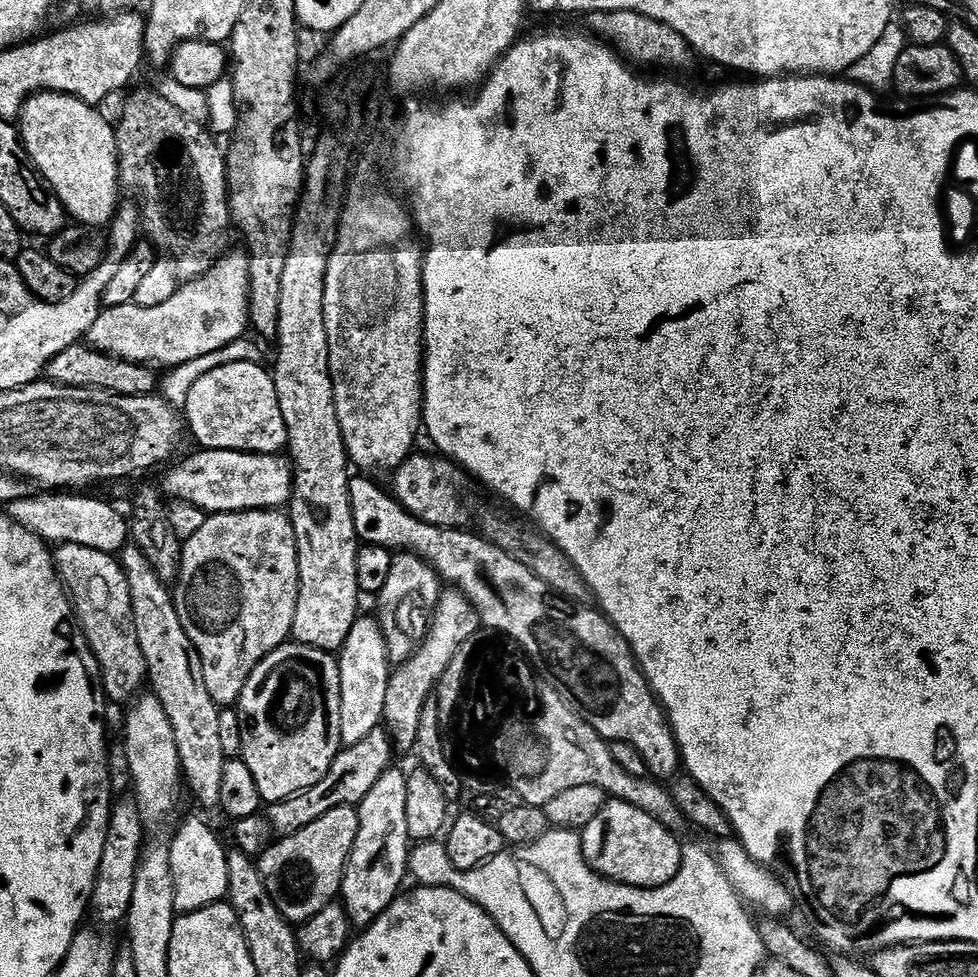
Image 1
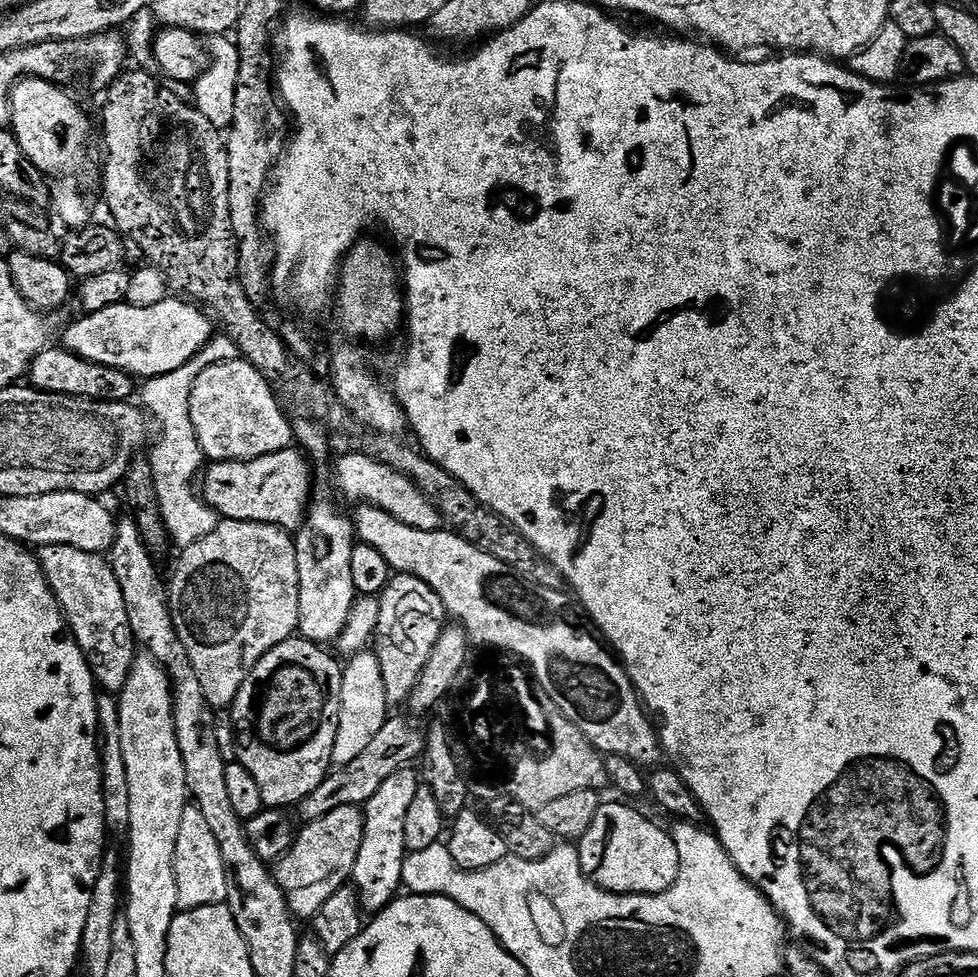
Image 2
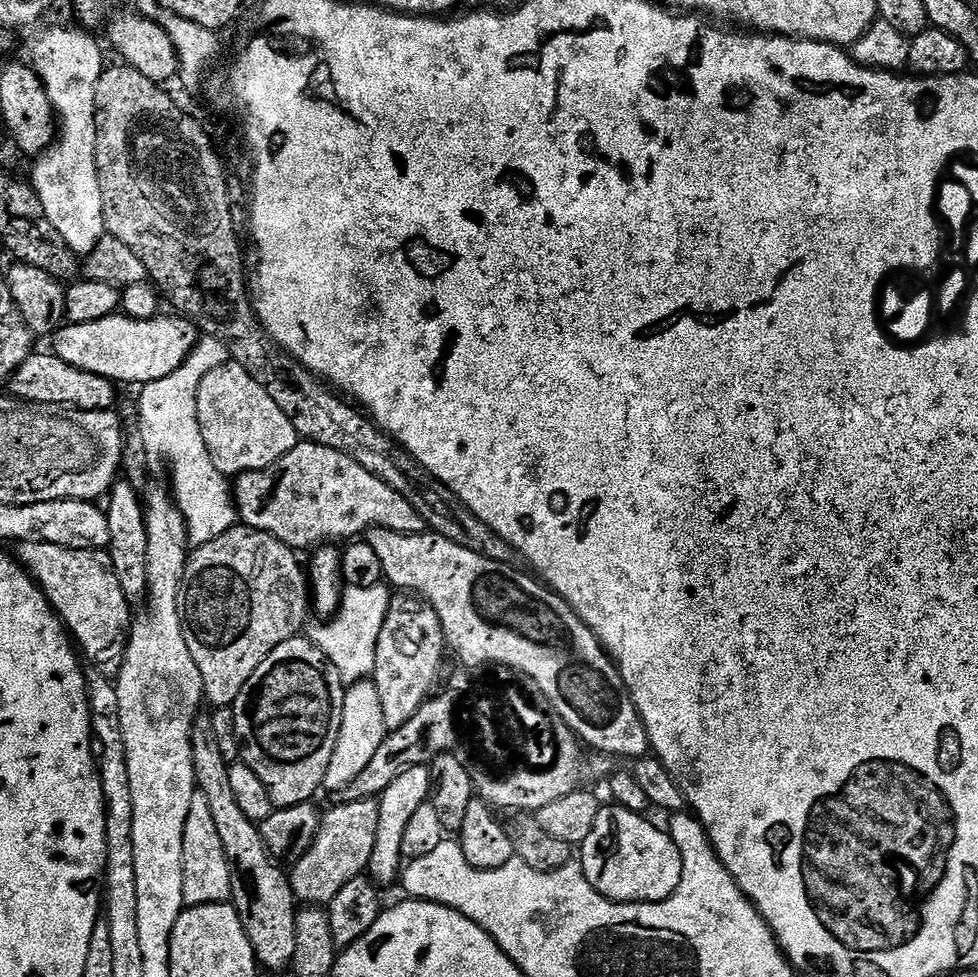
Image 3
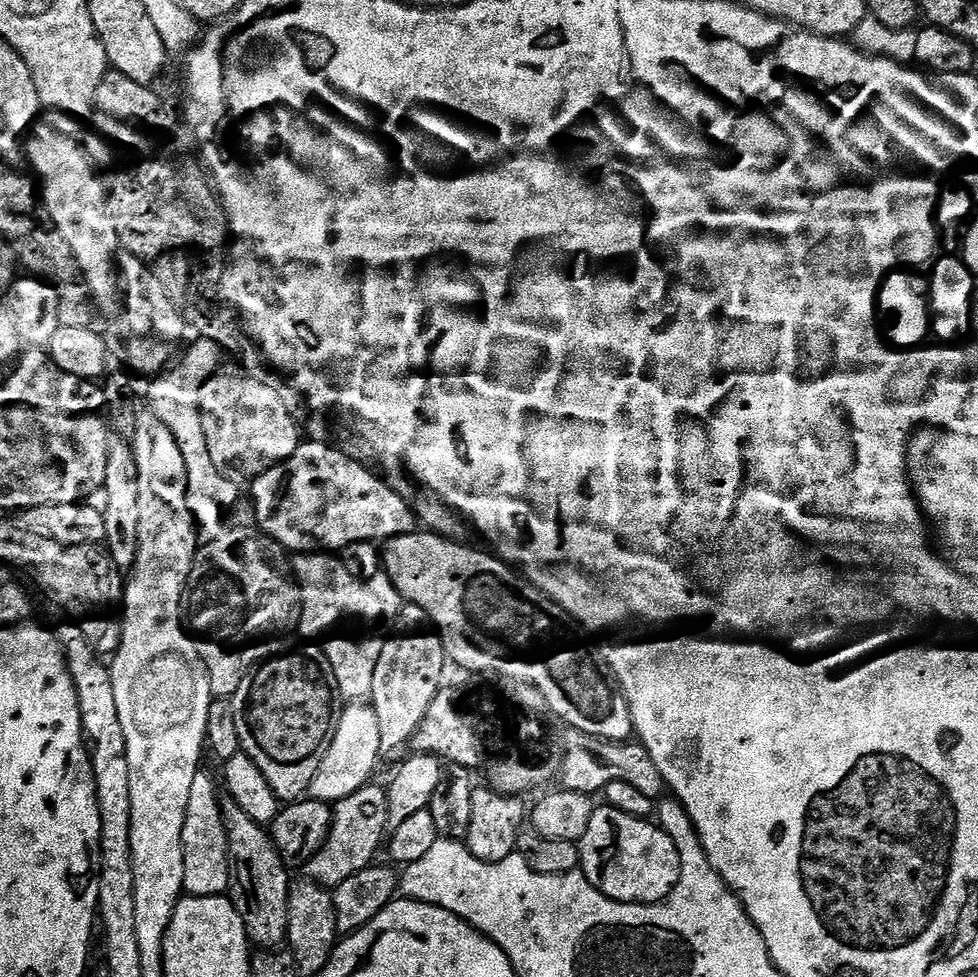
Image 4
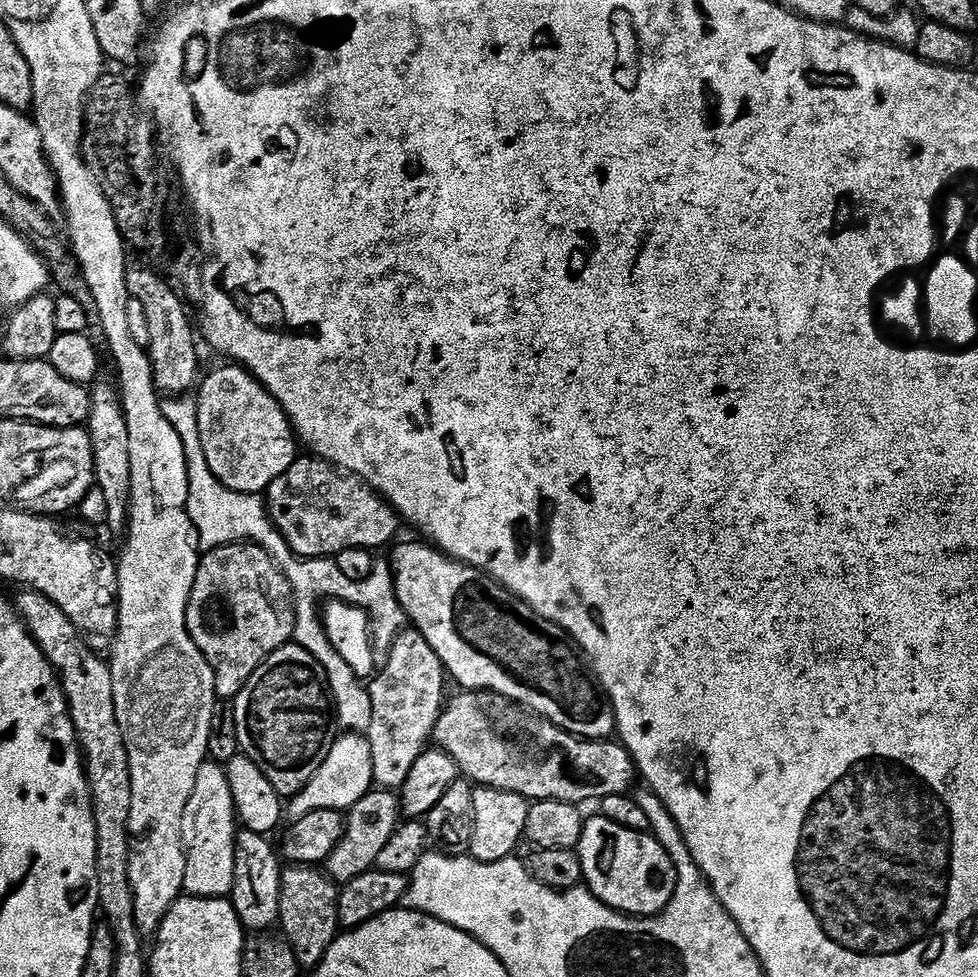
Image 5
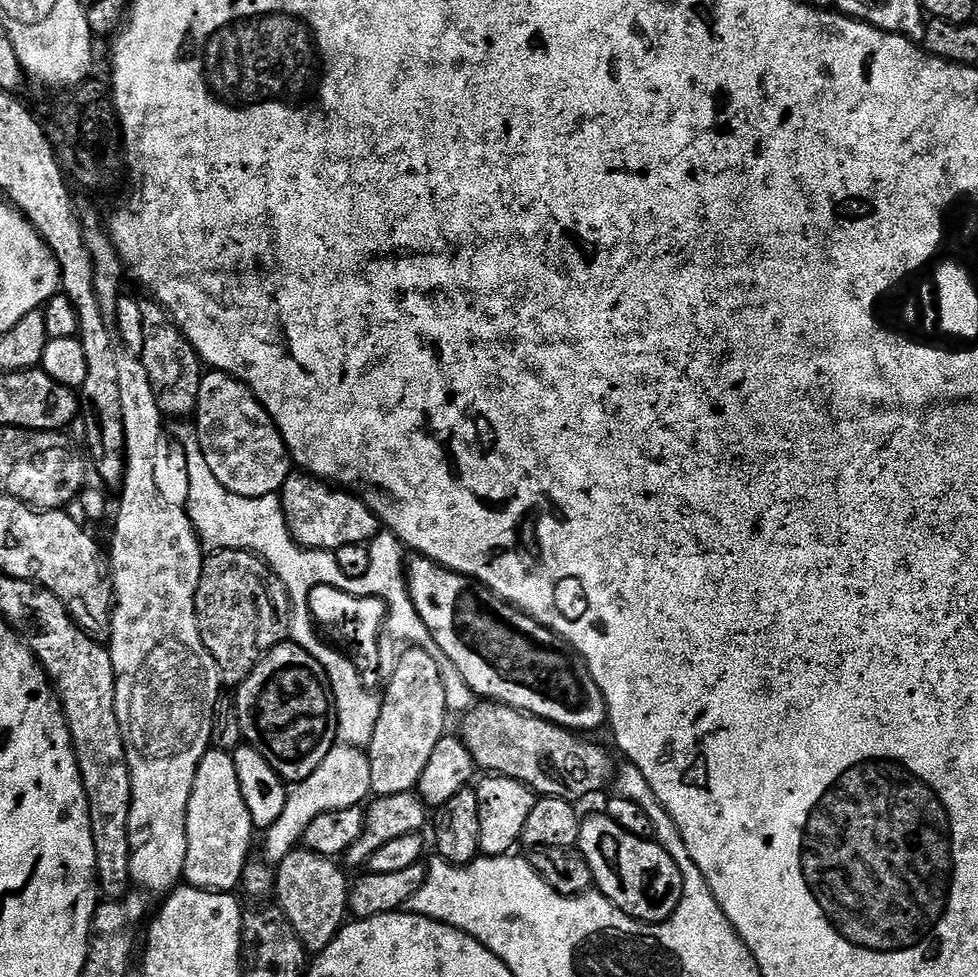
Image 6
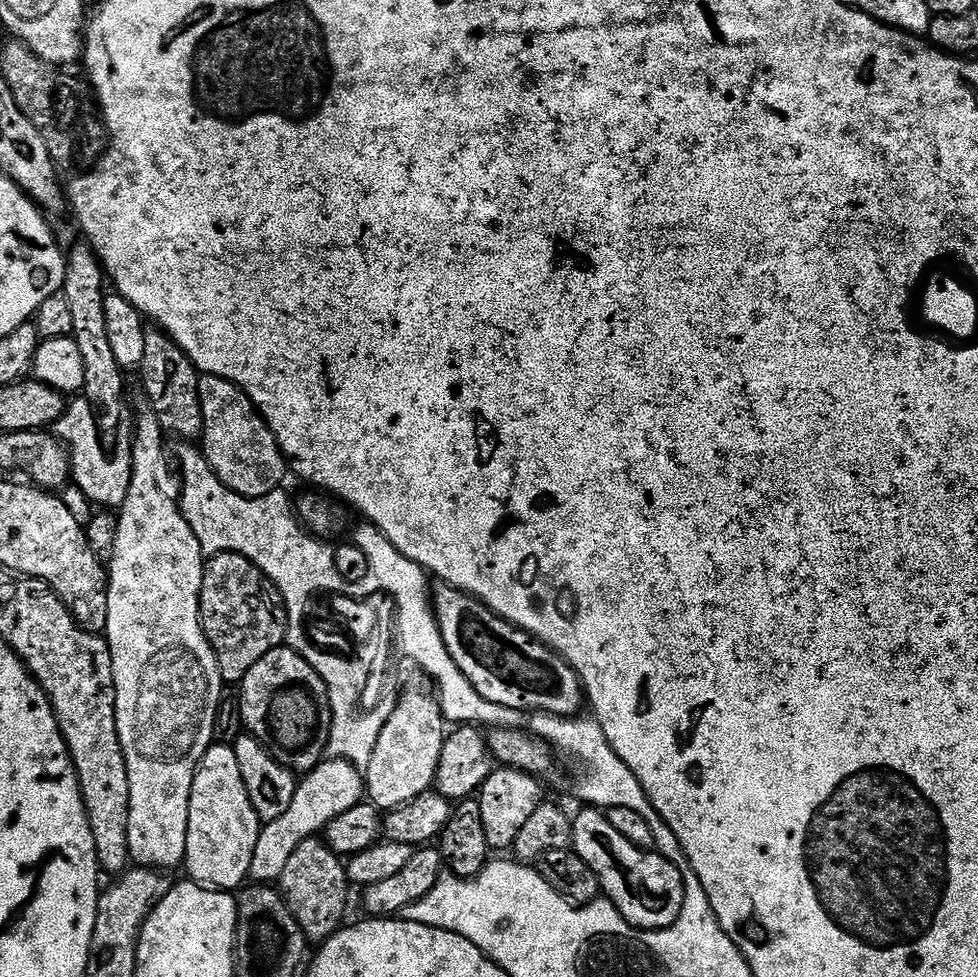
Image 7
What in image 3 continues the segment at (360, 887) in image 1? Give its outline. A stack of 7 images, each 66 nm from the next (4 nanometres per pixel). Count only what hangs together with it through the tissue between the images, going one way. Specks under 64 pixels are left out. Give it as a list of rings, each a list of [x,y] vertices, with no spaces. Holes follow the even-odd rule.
[[[425,765],[410,766],[386,786],[386,790],[378,798],[378,832],[374,838],[374,852],[370,854],[367,875],[378,886],[397,883],[402,872],[402,834],[406,834],[406,822],[418,810],[418,806],[429,803],[432,794],[432,773]]]

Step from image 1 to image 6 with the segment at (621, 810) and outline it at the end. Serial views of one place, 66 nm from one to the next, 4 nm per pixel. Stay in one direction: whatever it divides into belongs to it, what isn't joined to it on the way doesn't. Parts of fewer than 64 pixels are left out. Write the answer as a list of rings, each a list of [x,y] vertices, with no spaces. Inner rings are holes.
[[[607,814],[583,817],[578,847],[590,866],[595,887],[600,895],[606,897],[614,906],[618,906],[626,915],[640,920],[643,924],[660,924],[668,920],[674,914],[678,902],[684,898],[683,871],[674,862],[674,858],[670,858],[663,843],[622,830],[622,826],[618,826],[618,822],[611,820]]]

